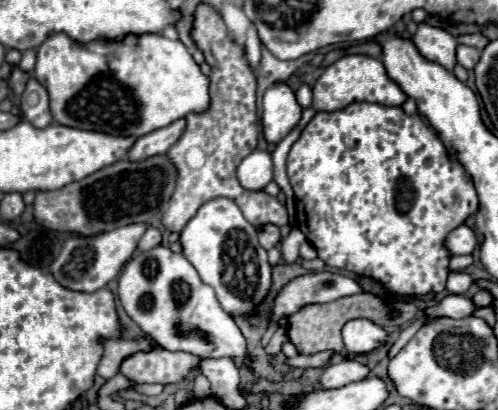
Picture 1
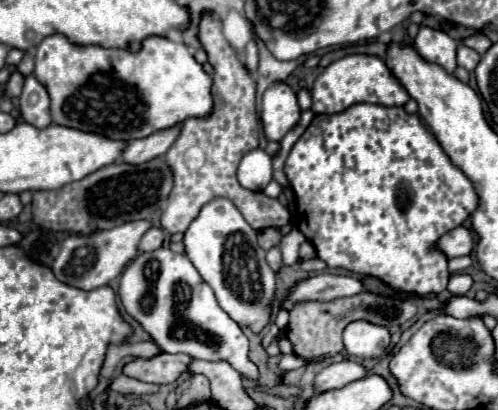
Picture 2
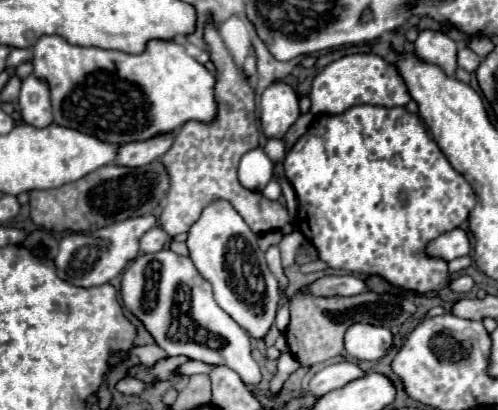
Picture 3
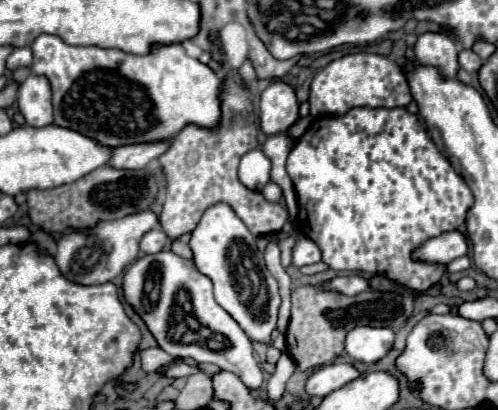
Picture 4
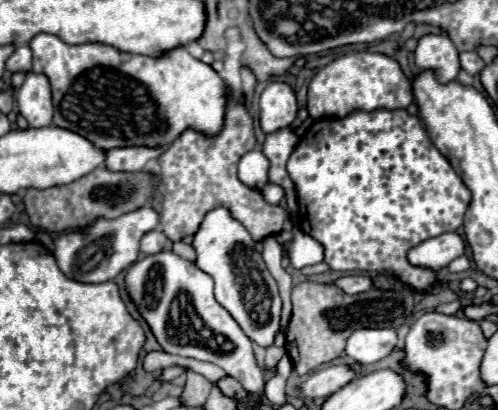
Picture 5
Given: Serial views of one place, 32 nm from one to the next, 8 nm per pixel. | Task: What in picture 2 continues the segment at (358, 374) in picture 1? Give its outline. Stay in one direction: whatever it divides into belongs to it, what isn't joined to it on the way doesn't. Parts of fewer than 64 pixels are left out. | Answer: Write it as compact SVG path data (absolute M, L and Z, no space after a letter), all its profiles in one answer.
M342 360L336 364L326 366L314 380L316 392L326 392L326 390L336 390L342 388L354 380L360 380L368 374L368 370L360 362L352 360Z

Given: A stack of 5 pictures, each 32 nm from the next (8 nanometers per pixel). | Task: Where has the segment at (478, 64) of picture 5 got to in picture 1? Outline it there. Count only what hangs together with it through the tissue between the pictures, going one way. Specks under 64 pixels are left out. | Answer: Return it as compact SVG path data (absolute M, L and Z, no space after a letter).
M460 44L458 50L456 50L456 56L458 56L458 64L462 64L466 70L470 70L480 60L480 50L466 46L466 44Z

